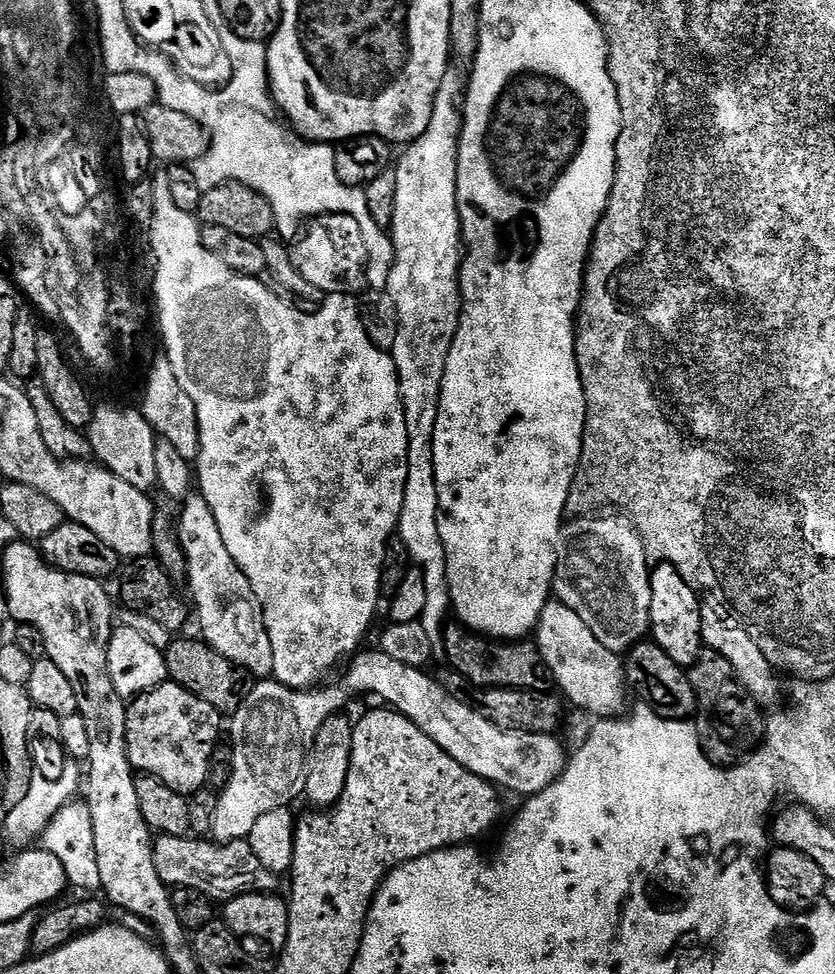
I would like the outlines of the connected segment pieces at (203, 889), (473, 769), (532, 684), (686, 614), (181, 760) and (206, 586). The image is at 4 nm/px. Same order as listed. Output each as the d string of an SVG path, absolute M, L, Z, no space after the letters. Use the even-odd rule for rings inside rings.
M157 835L152 849L158 878L162 878L169 889L198 890L204 896L211 896L216 902L227 902L234 896L251 892L272 894L277 891L277 873L266 870L266 866L258 862L247 840L231 840L229 844L222 844L208 838Z
M360 650L351 657L352 669L348 672L348 684L358 694L378 694L384 698L387 707L400 712L414 726L418 726L454 762L458 762L470 774L487 780L497 789L509 788L517 792L520 798L537 796L553 782L560 779L566 763L566 752L556 741L555 735L547 732L519 732L518 730L502 730L494 726L478 710L470 710L458 698L454 698L440 685L434 675L427 676L424 668L405 666L402 662L394 662L390 654L373 650Z
M448 622L444 628L444 656L449 660L451 671L462 674L476 688L517 688L531 692L552 692L552 672L546 666L540 649L532 642L493 642L483 634L477 634L456 622Z
M657 564L651 569L652 597L650 598L651 639L674 662L687 670L699 658L702 651L702 622L700 621L701 597L669 564Z
M173 682L159 684L156 688L151 688L148 692L144 692L140 696L135 697L135 699L128 704L128 717L126 718L126 746L128 747L128 760L137 773L153 776L162 782L166 782L166 786L170 786L170 790L185 794L195 794L207 785L204 783L207 782L208 771L212 768L212 751L215 750L216 739L220 736L220 721L222 721L220 712L216 710L214 706L210 706L210 703L204 702L202 698L196 697L190 690L186 690Z
M189 494L182 501L181 508L184 509L180 512L180 524L178 520L178 539L184 552L184 567L188 588L192 591L194 616L200 619L199 635L222 658L244 668L253 678L271 677L274 650L270 646L270 634L266 630L262 606L246 574L242 574L238 562L230 558L230 550L226 550L226 542L222 542L222 530L218 530L218 522L206 498Z

